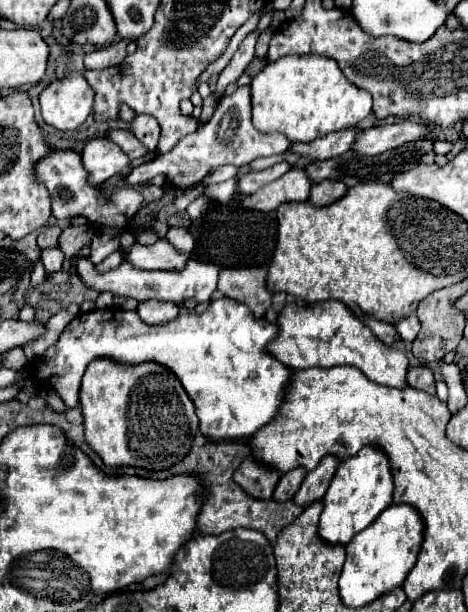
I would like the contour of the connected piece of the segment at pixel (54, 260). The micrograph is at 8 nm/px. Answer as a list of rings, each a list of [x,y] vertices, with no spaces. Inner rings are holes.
[[[56,247],[54,249],[44,249],[42,251],[42,263],[44,263],[44,267],[46,267],[48,273],[60,271],[62,269],[62,263],[64,263],[64,255]]]

